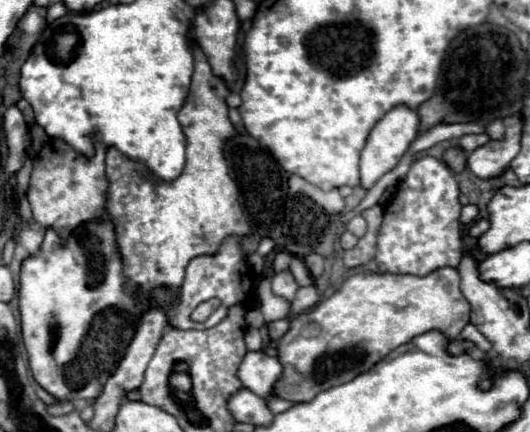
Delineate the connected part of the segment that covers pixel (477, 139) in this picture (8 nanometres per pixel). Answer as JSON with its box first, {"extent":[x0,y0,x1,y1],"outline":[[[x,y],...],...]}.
{"extent":[458,133,490,151],"outline":[[[478,133],[478,135],[462,135],[460,139],[458,139],[458,145],[464,149],[464,151],[474,151],[474,149],[478,149],[478,147],[482,147],[482,143],[488,143],[490,141],[490,137],[486,135],[486,133]]]}

